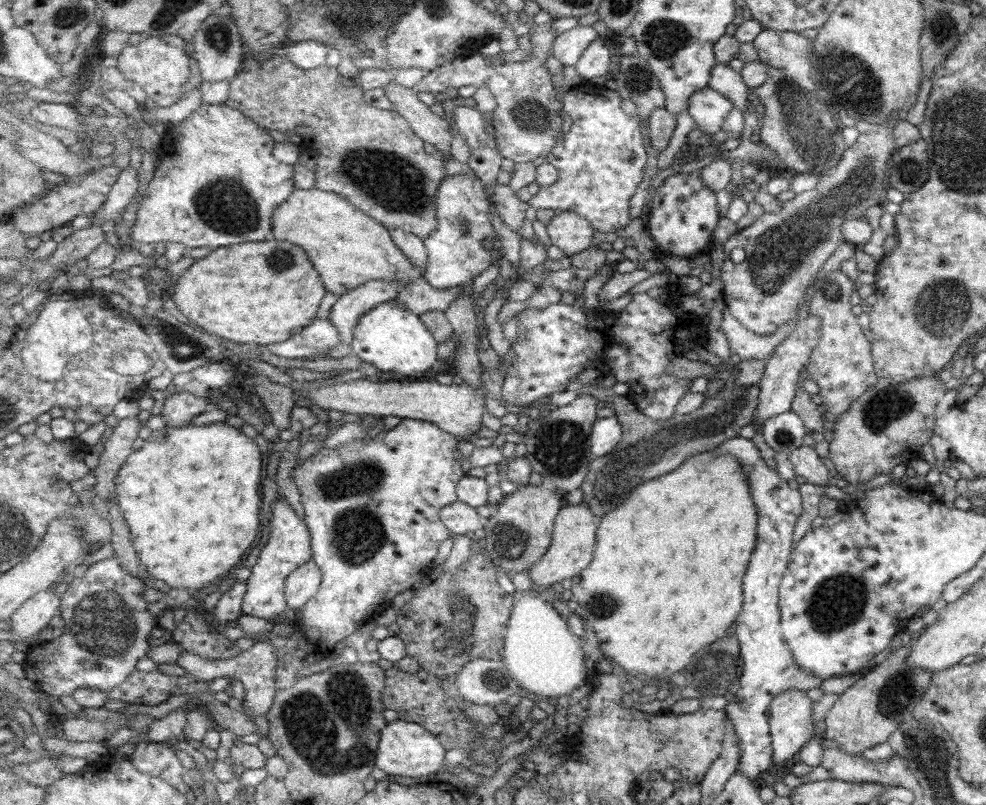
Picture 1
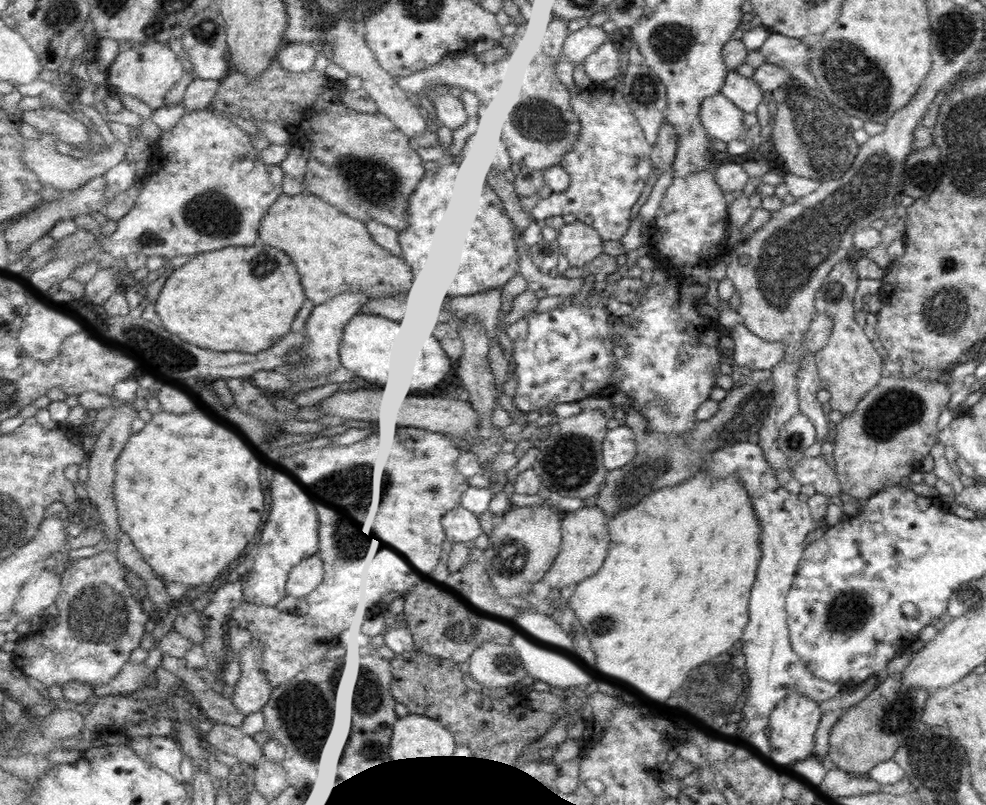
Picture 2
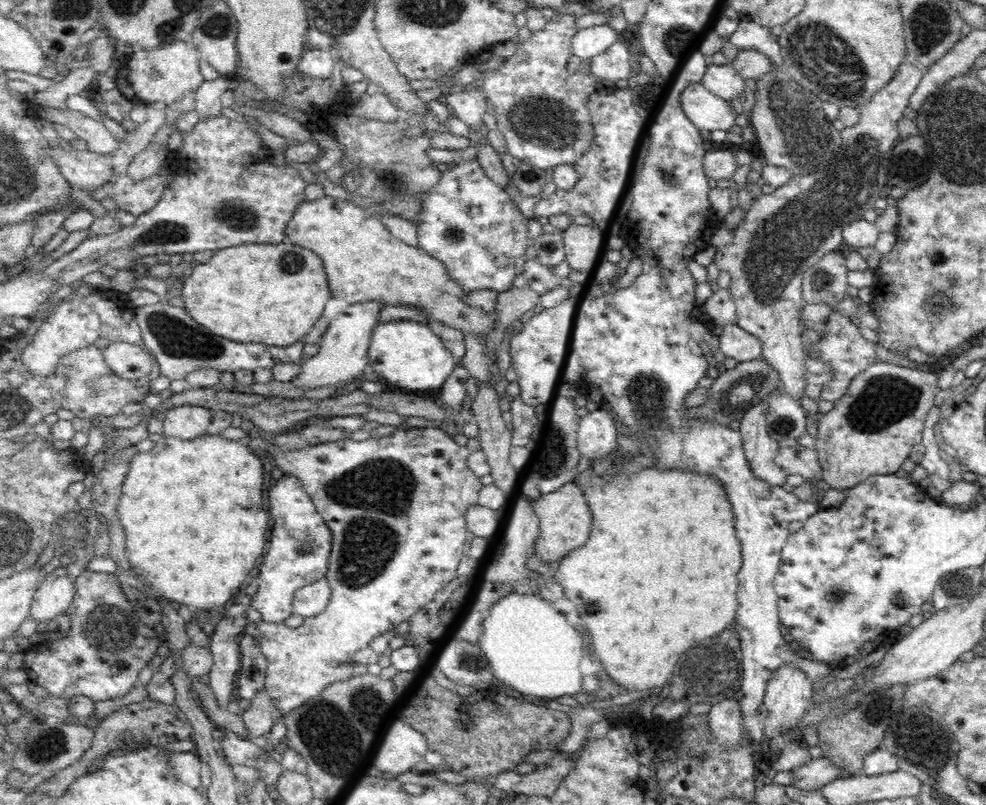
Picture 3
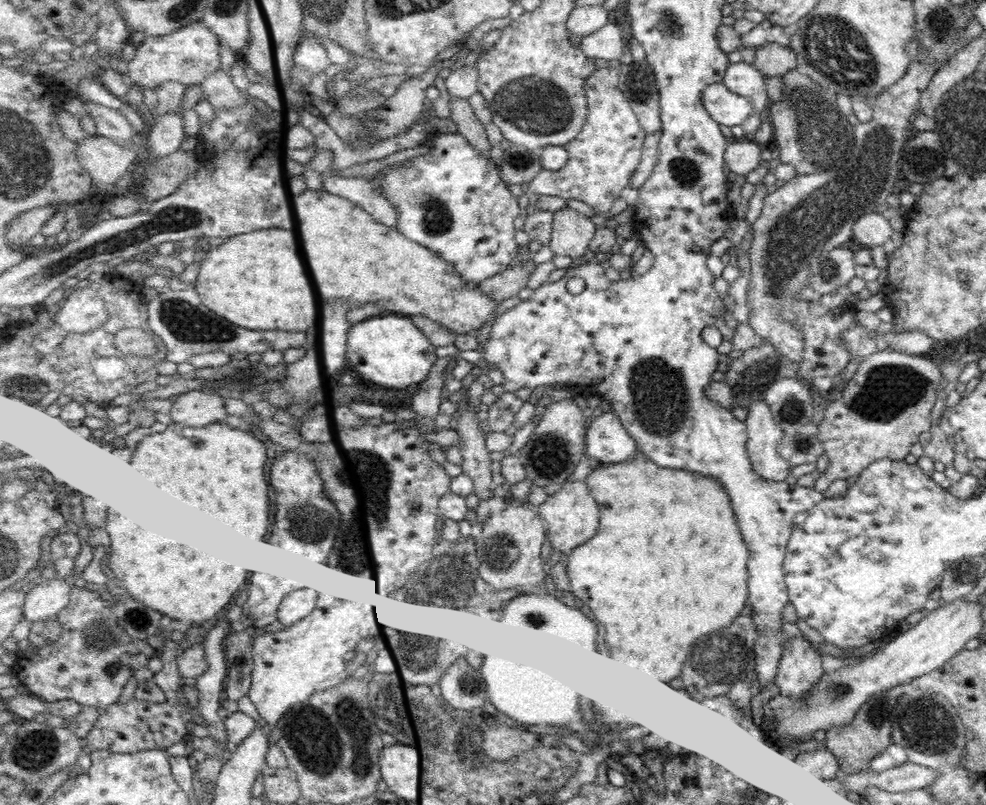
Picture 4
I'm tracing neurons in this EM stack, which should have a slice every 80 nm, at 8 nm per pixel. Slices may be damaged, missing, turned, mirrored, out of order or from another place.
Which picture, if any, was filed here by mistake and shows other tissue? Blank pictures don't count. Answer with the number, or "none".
none

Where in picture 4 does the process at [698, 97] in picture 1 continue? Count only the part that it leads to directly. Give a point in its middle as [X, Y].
[730, 109]

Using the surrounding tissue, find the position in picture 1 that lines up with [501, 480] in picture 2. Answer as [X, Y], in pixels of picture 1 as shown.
[496, 471]

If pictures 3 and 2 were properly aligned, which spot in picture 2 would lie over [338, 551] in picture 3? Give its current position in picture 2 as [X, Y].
[329, 532]

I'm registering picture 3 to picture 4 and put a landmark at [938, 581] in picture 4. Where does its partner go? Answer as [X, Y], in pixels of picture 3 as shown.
[929, 593]

